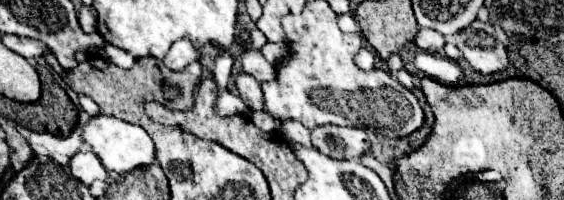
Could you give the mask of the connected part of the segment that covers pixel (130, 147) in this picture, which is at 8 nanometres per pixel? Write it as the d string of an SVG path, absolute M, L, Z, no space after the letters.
M96 115L90 117L90 121L86 125L82 125L82 139L92 147L92 151L98 155L98 159L102 161L102 165L106 167L106 171L116 171L116 173L128 173L136 167L142 165L150 165L156 163L156 149L152 139L148 137L148 133L142 127L124 123L116 117L106 117L106 115Z

